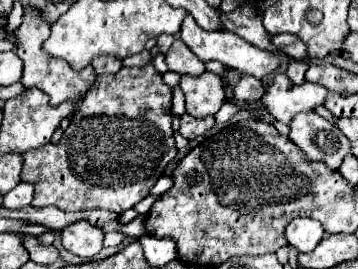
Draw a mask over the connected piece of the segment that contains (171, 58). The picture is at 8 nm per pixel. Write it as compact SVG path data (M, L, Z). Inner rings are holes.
M174 39L172 47L168 49L166 65L170 71L176 71L180 75L192 75L192 77L202 75L206 71L204 63L198 57L194 57L194 53L180 39Z

